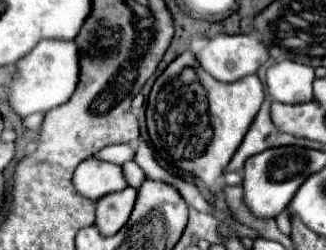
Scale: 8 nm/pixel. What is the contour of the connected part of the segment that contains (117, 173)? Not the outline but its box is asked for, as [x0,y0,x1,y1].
[72,158,126,202]

